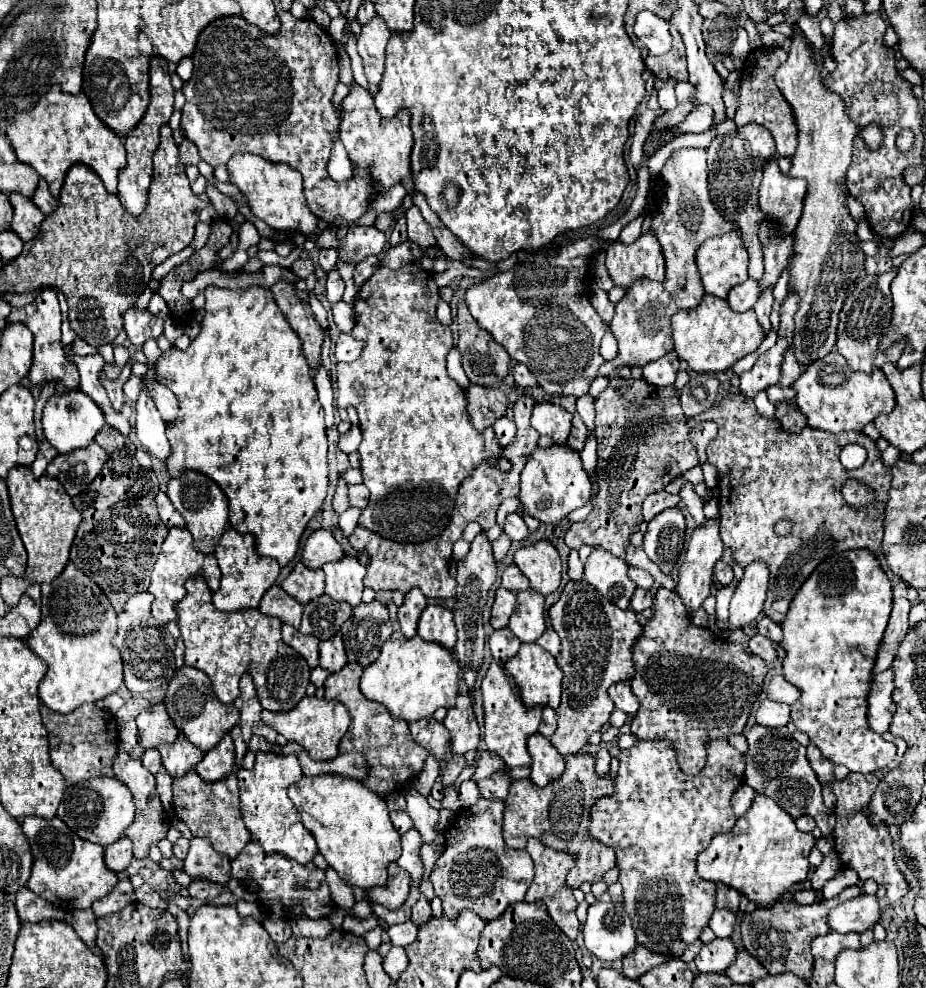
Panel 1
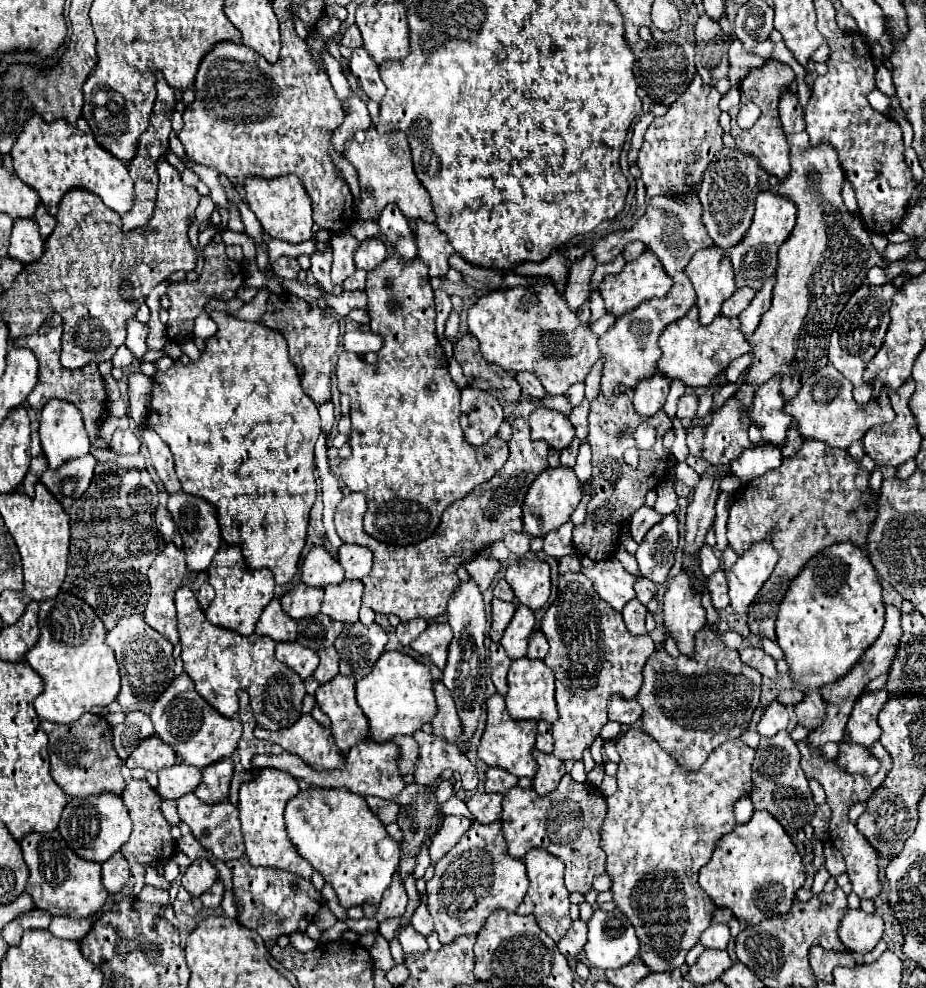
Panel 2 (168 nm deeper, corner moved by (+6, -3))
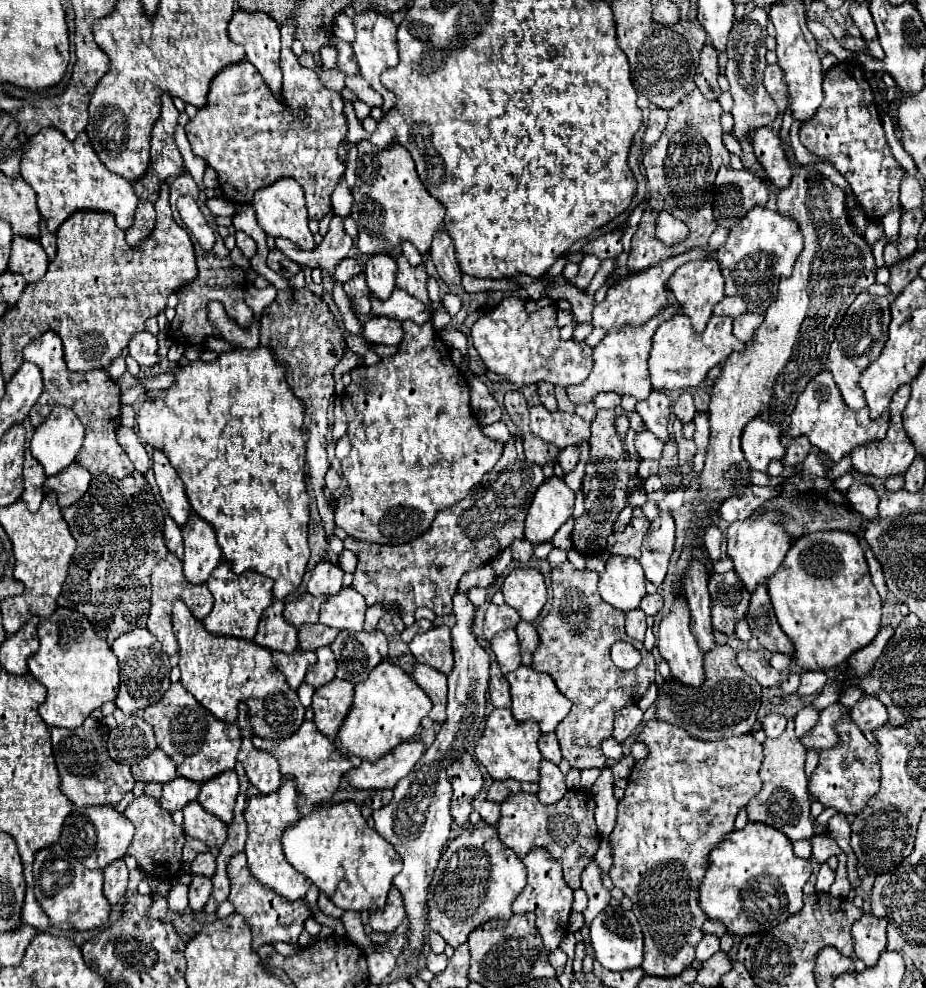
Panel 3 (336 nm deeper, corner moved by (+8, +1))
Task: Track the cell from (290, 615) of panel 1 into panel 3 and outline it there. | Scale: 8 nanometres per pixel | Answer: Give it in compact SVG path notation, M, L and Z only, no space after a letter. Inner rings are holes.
M273 601L267 607L263 619L259 621L255 643L271 651L277 649L291 653L297 649L297 629L283 619L283 601Z

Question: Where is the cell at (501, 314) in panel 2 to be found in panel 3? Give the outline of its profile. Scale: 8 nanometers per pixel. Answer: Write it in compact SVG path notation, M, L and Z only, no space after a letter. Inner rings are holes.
M525 297L501 299L497 307L475 321L471 327L471 339L483 365L489 371L507 377L507 381L513 385L547 381L551 385L569 387L587 379L593 367L593 347L589 347L585 341L563 341L559 337L557 307L549 305L527 311Z

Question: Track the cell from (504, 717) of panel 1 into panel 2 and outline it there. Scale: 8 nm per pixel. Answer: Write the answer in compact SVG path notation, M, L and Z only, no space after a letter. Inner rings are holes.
M495 693L487 701L487 727L483 731L481 743L477 747L477 757L487 767L501 767L515 777L535 777L537 761L533 759L535 749L535 735L537 735L537 721L515 721L509 717L505 701L499 693Z

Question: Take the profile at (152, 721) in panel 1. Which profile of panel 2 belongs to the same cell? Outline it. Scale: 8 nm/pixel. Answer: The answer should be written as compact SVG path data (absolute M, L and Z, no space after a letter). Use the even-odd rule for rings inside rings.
M149 737L139 743L139 747L131 753L133 763L127 763L127 767L143 767L147 771L161 771L165 767L171 767L177 759L173 749L163 743L159 737Z

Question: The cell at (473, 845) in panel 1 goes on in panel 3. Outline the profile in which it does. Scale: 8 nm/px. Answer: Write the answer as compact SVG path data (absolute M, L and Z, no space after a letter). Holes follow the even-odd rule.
M475 825L461 829L461 835L449 841L439 859L433 881L427 889L429 927L437 931L447 945L457 949L469 933L489 919L509 919L511 905L523 891L527 869L521 859L501 843L495 825Z

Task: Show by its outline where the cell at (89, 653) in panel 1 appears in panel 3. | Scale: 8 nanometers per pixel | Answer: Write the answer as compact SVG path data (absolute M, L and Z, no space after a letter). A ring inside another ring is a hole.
M57 607L51 617L39 623L39 651L27 659L29 673L47 687L47 699L39 715L49 727L79 727L85 717L107 701L115 701L119 691L119 665L113 649L99 639L93 623L69 607Z

